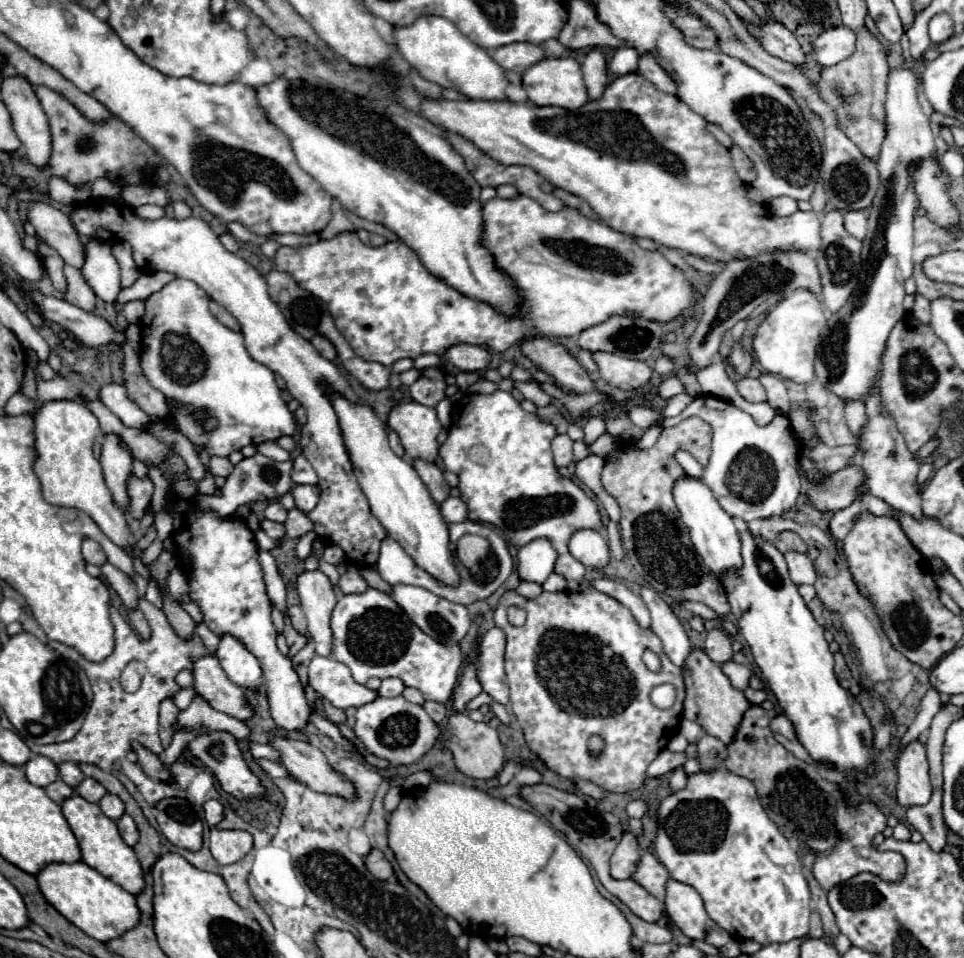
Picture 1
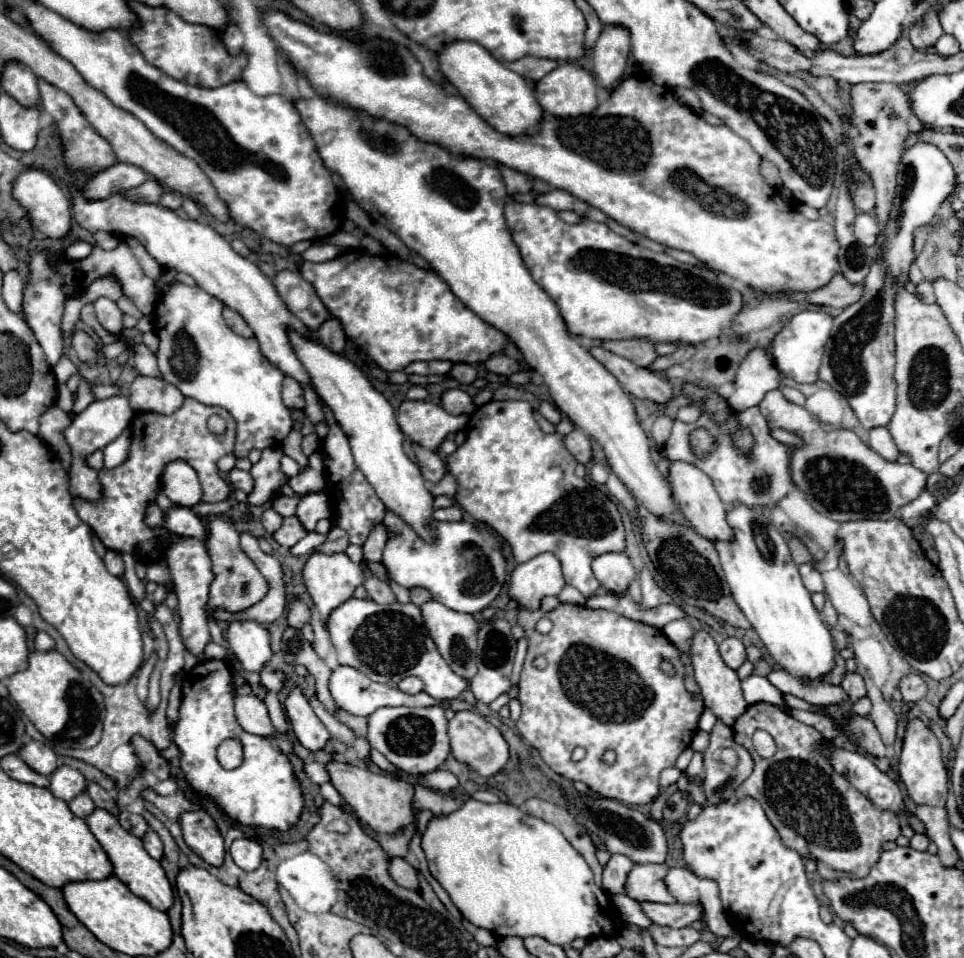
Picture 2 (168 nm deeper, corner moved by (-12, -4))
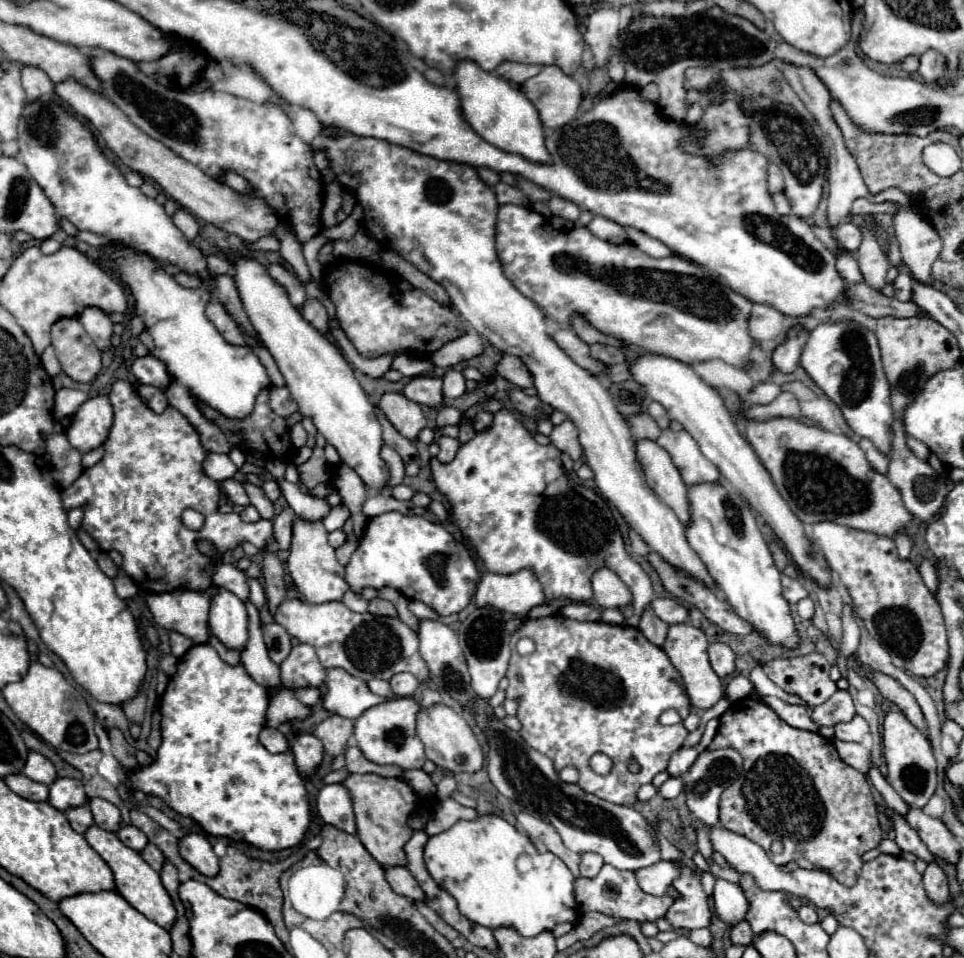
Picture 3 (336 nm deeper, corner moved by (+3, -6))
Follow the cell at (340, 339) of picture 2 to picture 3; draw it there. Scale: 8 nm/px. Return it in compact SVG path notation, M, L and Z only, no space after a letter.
M307 300L305 306L301 308L301 314L303 314L303 318L305 318L313 328L317 328L321 334L325 334L325 332L329 330L329 316L327 316L325 306L323 306L319 300Z

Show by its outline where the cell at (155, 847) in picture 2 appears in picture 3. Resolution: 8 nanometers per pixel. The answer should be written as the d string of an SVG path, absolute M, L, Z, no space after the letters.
M151 842L139 852L141 854L141 858L153 868L153 870L161 870L161 866L163 866L163 860L165 860L165 856L161 854L161 850L157 850L157 846L153 846Z

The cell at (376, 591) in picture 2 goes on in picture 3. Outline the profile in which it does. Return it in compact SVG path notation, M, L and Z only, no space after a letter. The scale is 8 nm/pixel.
M383 598L369 600L369 612L377 614L377 616L397 616L393 604L389 600L383 600Z

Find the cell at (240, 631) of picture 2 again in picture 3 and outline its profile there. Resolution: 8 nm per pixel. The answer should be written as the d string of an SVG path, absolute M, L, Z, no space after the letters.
M219 588L209 612L209 628L229 650L245 650L249 640L245 604L233 592Z

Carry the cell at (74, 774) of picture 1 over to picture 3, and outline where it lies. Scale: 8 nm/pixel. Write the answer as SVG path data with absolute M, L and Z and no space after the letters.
M89 798L87 806L93 812L93 820L99 828L117 832L117 826L121 826L121 814L119 814L117 806L113 806L111 802L107 802L103 798Z

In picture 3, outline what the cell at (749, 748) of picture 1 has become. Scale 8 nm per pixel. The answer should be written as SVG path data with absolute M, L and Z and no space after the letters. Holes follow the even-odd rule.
M741 698L733 702L721 716L719 730L711 746L713 750L735 748L743 756L745 768L743 778L739 778L721 794L719 820L723 828L743 834L759 844L777 866L785 866L791 860L795 860L801 868L811 868L813 864L819 870L827 870L841 884L855 884L861 870L859 856L871 848L877 848L879 840L883 840L883 834L877 820L875 798L865 774L847 766L837 756L831 740L819 736L817 732L797 730L787 722L781 722L781 718L777 718L777 714L773 714L773 710L769 710L769 706L765 706L763 702ZM771 842L781 842L783 852L773 854Z

